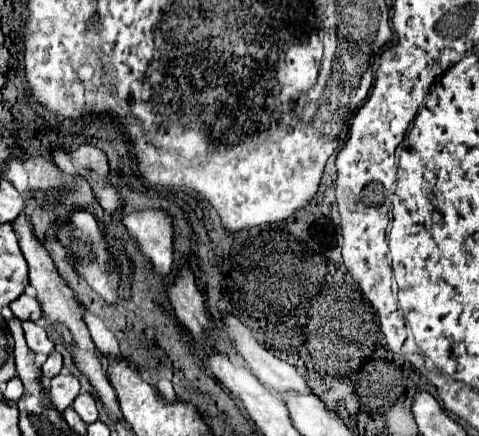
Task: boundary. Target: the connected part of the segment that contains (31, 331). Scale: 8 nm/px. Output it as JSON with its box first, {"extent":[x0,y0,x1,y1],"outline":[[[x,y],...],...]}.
{"extent":[22,321,54,353],"outline":[[[22,321],[22,327],[24,327],[24,335],[26,335],[26,341],[28,341],[28,347],[34,351],[34,353],[52,353],[54,351],[54,343],[50,341],[46,329],[40,325],[40,323],[34,323],[34,321]]]}

